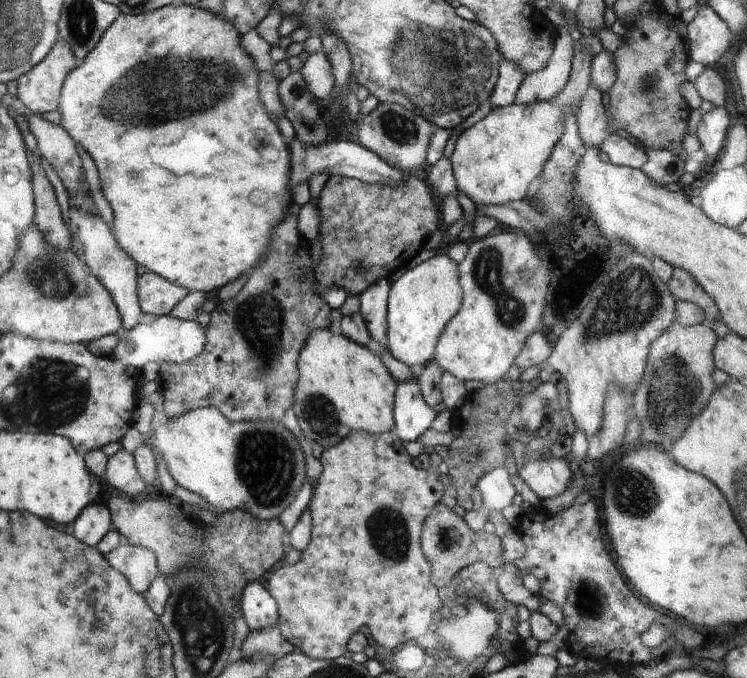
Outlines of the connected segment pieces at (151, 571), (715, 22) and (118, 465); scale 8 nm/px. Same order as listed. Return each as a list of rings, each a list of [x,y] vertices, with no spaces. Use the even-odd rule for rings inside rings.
[[[120,536],[119,545],[104,556],[112,568],[128,579],[134,592],[141,595],[159,572],[155,554],[143,546],[130,544],[124,536]]]
[[[710,5],[701,7],[697,16],[686,27],[690,60],[705,67],[712,66],[729,50],[731,30]]]
[[[124,448],[108,457],[104,480],[127,497],[138,496],[148,486],[137,471],[135,458]]]

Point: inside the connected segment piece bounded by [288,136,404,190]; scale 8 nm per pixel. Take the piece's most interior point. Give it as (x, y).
(345, 158)

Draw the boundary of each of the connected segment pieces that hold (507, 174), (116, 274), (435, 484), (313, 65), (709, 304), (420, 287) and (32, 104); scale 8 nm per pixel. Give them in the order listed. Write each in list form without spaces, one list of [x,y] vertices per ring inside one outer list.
[[[578,51],[573,54],[571,75],[566,86],[554,98],[547,101],[530,104],[512,103],[508,106],[494,107],[483,119],[470,128],[464,129],[457,140],[457,144],[450,156],[457,190],[464,192],[470,200],[481,205],[508,204],[512,200],[522,200],[528,194],[530,182],[540,176],[544,163],[550,158],[558,140],[565,131],[564,109],[571,109],[574,113],[580,108],[582,99],[590,86],[590,65],[592,56],[589,52]]]
[[[83,178],[78,191],[70,193],[69,196],[70,230],[82,243],[84,253],[83,261],[90,268],[91,273],[104,285],[113,298],[116,308],[121,316],[121,326],[126,330],[133,329],[141,324],[144,314],[139,305],[137,293],[138,264],[120,248],[118,241],[114,238],[108,224],[103,222],[94,204],[86,180]]]
[[[394,430],[383,433],[367,433],[366,431],[350,431],[342,442],[325,448],[318,459],[320,462],[320,479],[313,483],[313,495],[310,499],[309,509],[313,522],[312,538],[309,547],[302,551],[302,557],[297,564],[278,567],[273,570],[268,580],[268,592],[276,601],[278,618],[276,624],[281,635],[293,644],[298,651],[313,659],[335,659],[341,657],[347,650],[347,642],[350,637],[366,626],[371,630],[377,647],[386,651],[387,655],[394,652],[406,643],[415,642],[427,631],[431,630],[432,616],[436,610],[442,610],[443,602],[440,600],[438,589],[431,581],[431,566],[426,560],[421,549],[421,532],[425,518],[430,514],[432,507],[440,502],[444,494],[442,481],[438,479],[439,472],[436,469],[442,462],[440,454],[434,452],[430,455],[430,468],[417,468],[412,465],[412,457],[408,455],[402,441]]]
[[[322,52],[313,53],[305,59],[300,70],[306,86],[320,102],[326,103],[330,99],[330,92],[335,89],[332,67],[328,57]]]
[[[673,270],[667,284],[676,300],[690,301],[697,304],[705,316],[708,325],[721,320],[721,314],[714,299],[685,270]]]
[[[446,251],[408,269],[391,284],[387,298],[387,348],[390,354],[415,371],[434,360],[438,337],[460,310],[462,294],[457,263]]]
[[[59,37],[48,56],[18,78],[18,99],[38,115],[58,111],[64,79],[79,64],[71,46]]]

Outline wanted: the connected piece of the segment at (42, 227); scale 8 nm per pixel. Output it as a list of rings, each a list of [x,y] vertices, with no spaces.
[[[28,153],[33,172],[33,193],[35,198],[34,225],[44,235],[47,243],[59,249],[70,249],[70,230],[62,219],[52,184],[46,178],[40,165],[40,155]]]

